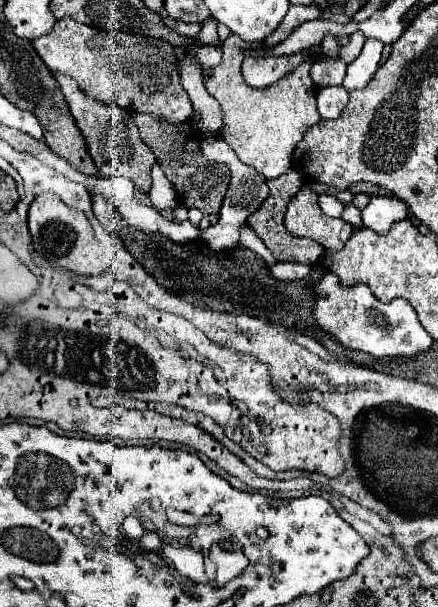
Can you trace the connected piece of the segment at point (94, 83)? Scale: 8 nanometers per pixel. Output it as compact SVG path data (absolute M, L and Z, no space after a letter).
M64 17L56 21L50 33L38 37L32 41L36 53L42 57L42 61L48 65L50 71L60 71L70 75L78 81L80 89L98 101L104 103L116 103L118 107L130 109L130 111L146 111L154 113L156 117L170 121L170 123L182 123L190 119L192 115L192 103L188 99L188 93L180 85L178 75L178 59L174 53L174 47L162 39L146 37L146 35L132 35L132 33L106 33L98 31L94 27L86 27L82 23L76 23L70 17Z

